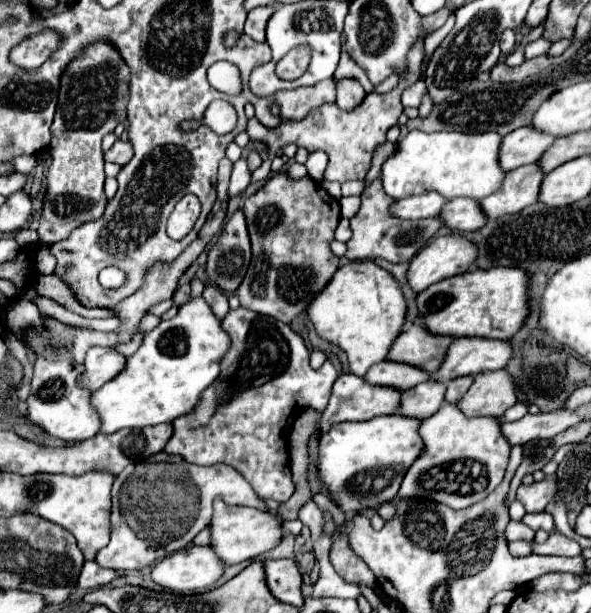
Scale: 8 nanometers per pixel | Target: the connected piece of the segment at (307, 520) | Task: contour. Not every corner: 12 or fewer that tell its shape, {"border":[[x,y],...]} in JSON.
{"border":[[309,499],[299,509],[299,521],[311,529],[313,541],[321,533],[323,513]]}

